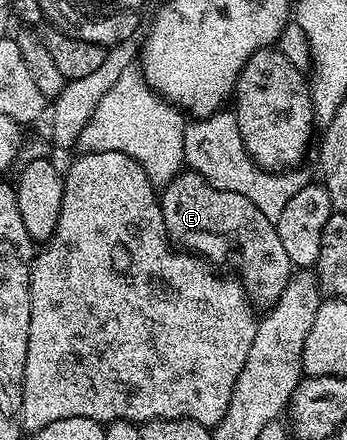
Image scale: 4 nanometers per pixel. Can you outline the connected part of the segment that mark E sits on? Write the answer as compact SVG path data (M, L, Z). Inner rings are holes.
M187 168L176 174L159 195L166 232L179 249L203 256L217 267L233 266L257 307L270 308L276 303L291 280L294 267L290 256L286 256L286 248L282 248L282 240L278 240L273 219L262 216L246 196L214 188L203 176Z

